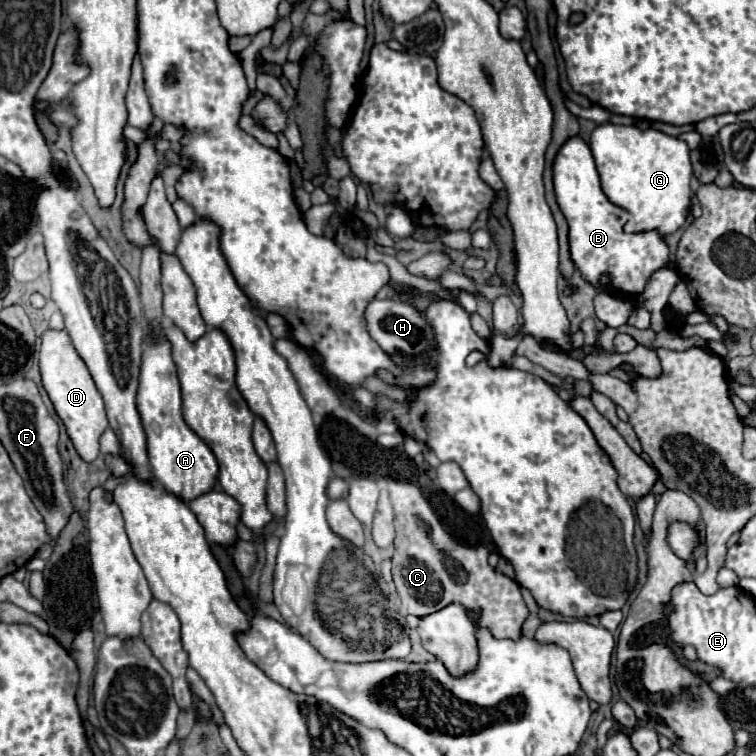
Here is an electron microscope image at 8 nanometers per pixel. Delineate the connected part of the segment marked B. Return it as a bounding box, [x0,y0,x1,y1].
[553,136,669,294]

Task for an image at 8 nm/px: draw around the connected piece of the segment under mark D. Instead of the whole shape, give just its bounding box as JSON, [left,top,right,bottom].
[39,330,109,462]

